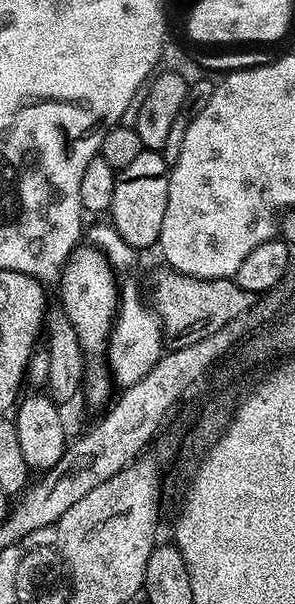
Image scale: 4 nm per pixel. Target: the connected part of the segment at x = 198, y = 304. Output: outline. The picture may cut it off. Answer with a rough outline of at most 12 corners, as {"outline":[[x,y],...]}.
{"outline":[[164,270],[151,307],[174,349],[251,310],[236,279]]}

